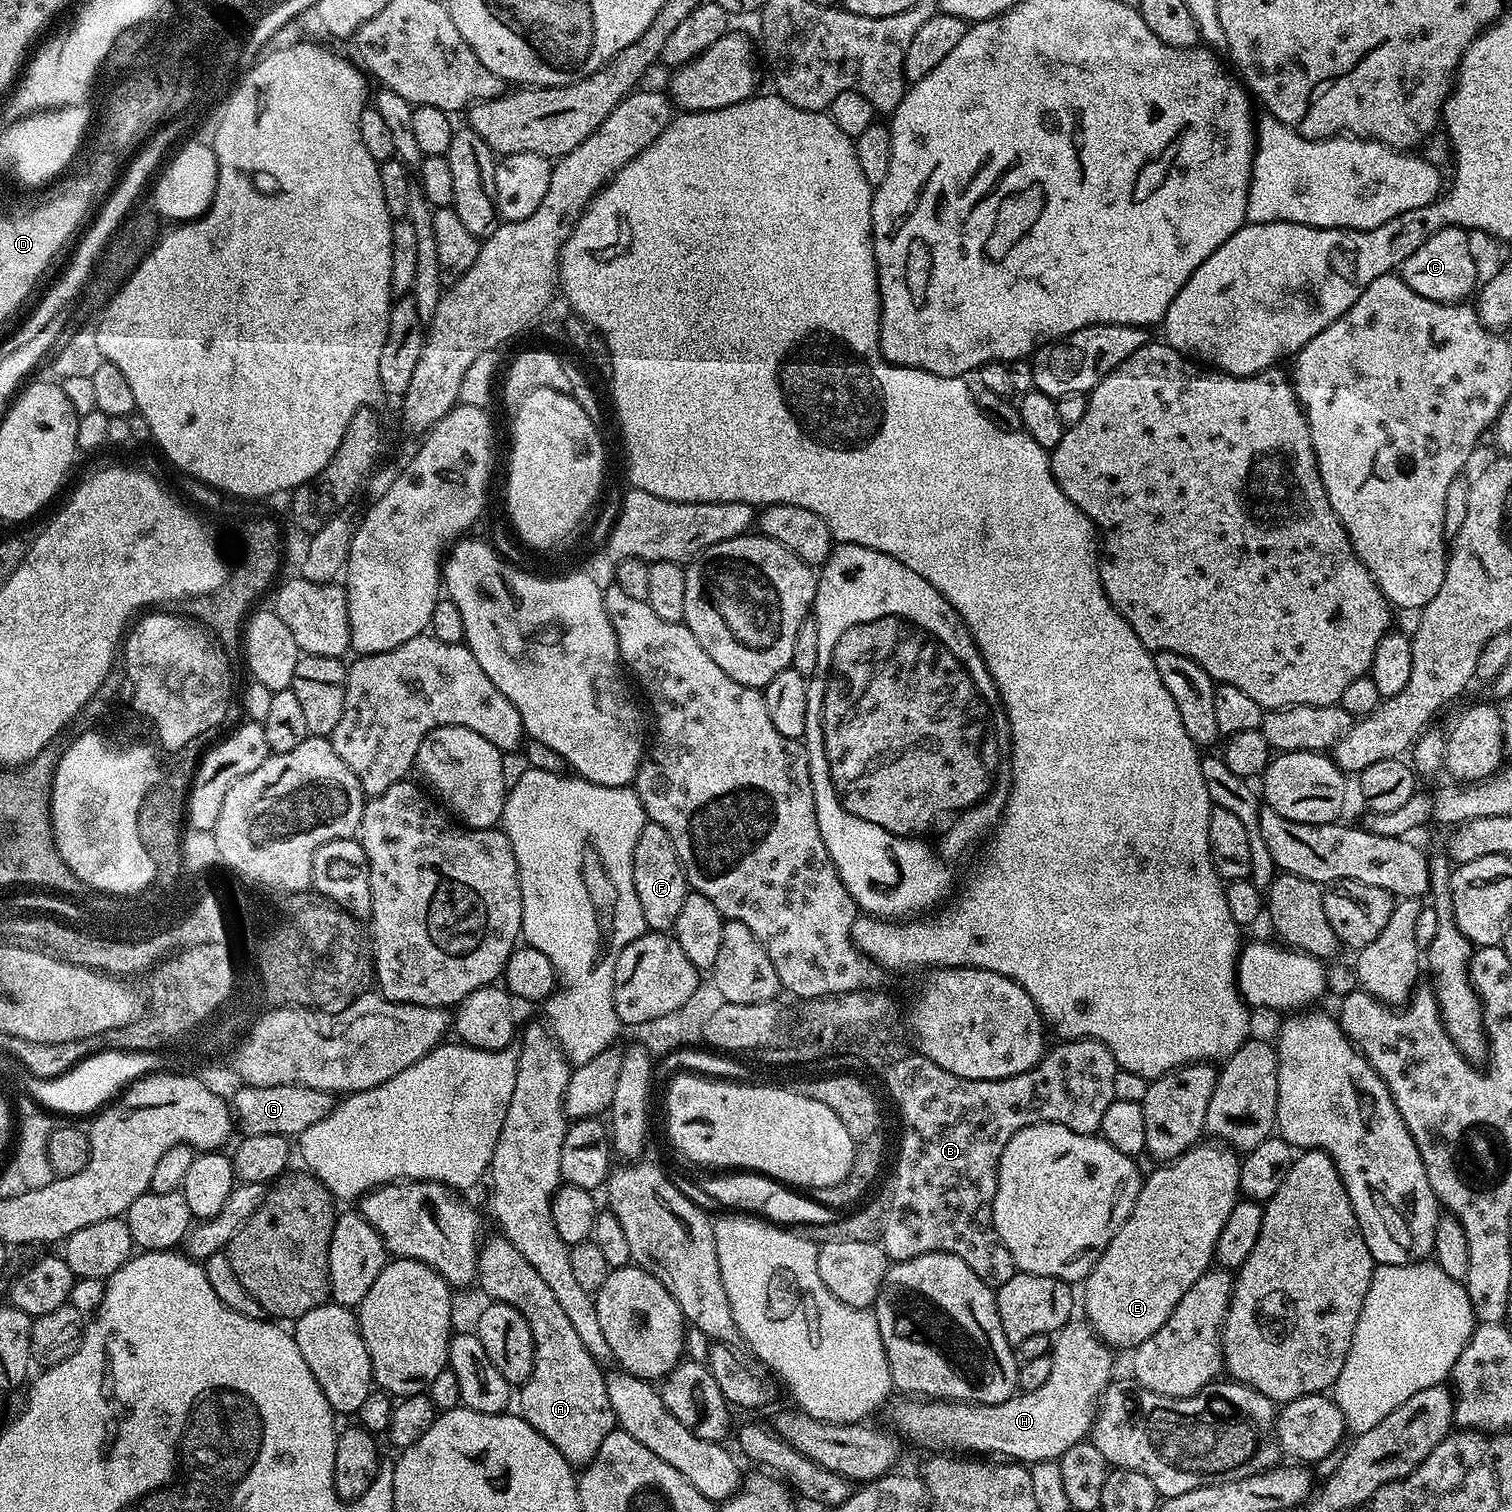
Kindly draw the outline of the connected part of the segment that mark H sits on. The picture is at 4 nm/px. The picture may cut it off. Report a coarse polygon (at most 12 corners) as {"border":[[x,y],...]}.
{"border":[[1087,1319],[1055,1333],[1050,1378],[1006,1402],[900,1398],[928,1450],[1028,1466],[1091,1433],[1114,1352]]}

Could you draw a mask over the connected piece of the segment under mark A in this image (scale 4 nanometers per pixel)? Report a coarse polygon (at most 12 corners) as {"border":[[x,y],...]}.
{"border":[[503,1234],[480,1245],[489,1301],[526,1318],[519,1415],[574,1470],[617,1427],[605,1369]]}

